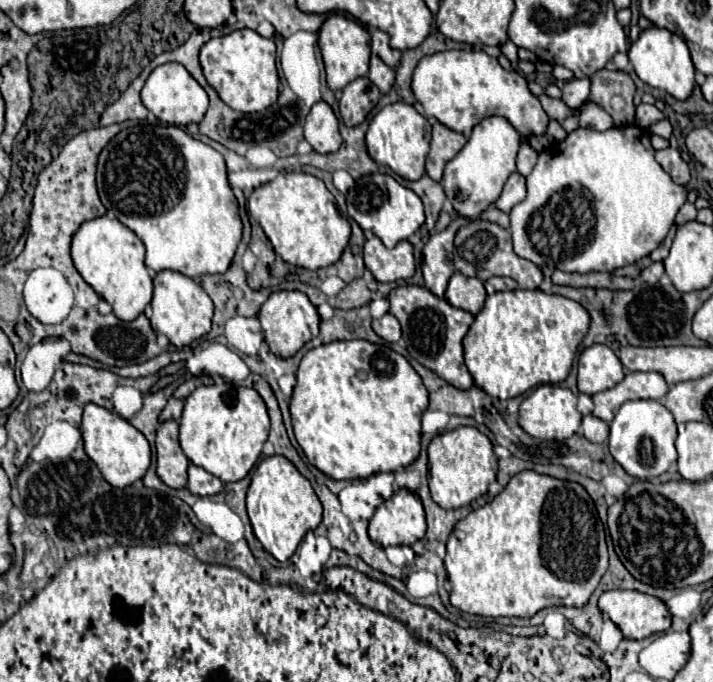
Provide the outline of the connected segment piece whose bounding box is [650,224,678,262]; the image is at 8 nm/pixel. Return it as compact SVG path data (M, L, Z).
M674 224L661 245L650 254L652 261L663 261L668 256L677 228L678 226Z

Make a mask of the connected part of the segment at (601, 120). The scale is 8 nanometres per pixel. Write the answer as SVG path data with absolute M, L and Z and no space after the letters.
M588 103L588 105L582 107L580 127L594 129L594 131L606 131L606 129L614 127L614 121L602 107L596 107L594 103Z

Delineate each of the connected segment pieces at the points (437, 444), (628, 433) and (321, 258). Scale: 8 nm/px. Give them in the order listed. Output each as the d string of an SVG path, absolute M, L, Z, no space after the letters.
M458 427L432 439L428 447L428 469L432 499L444 509L458 509L470 505L488 491L488 485L496 479L498 459L484 433L476 427Z
M626 401L610 423L610 453L630 475L638 479L658 477L668 471L672 463L676 463L678 453L674 441L676 423L672 419L672 413L660 401Z
M282 171L274 181L254 189L248 209L264 229L274 251L288 265L304 269L328 267L340 259L350 239L350 221L336 209L334 195L322 179L302 171Z

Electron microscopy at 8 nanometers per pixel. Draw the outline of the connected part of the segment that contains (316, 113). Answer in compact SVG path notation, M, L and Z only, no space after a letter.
M318 101L310 109L306 117L306 125L304 125L304 137L316 153L324 155L324 153L334 153L340 149L342 137L338 131L338 119L328 103Z

